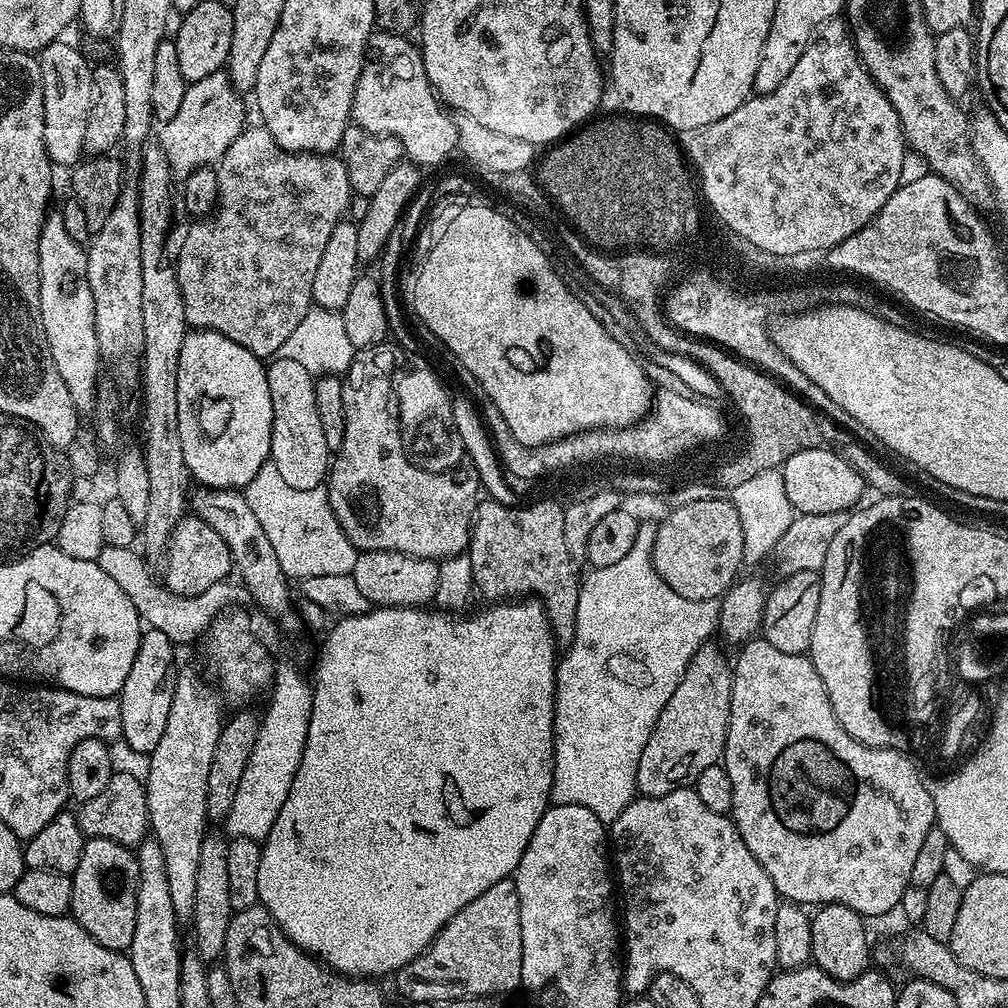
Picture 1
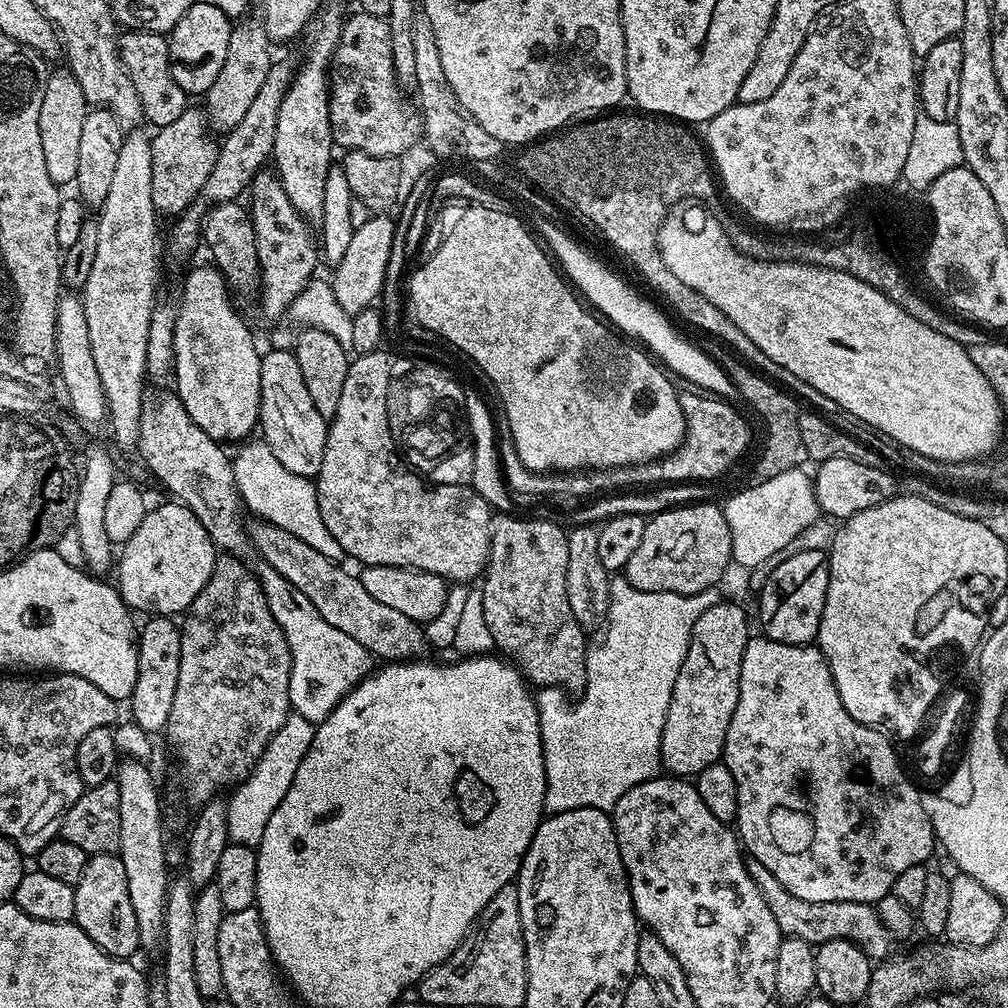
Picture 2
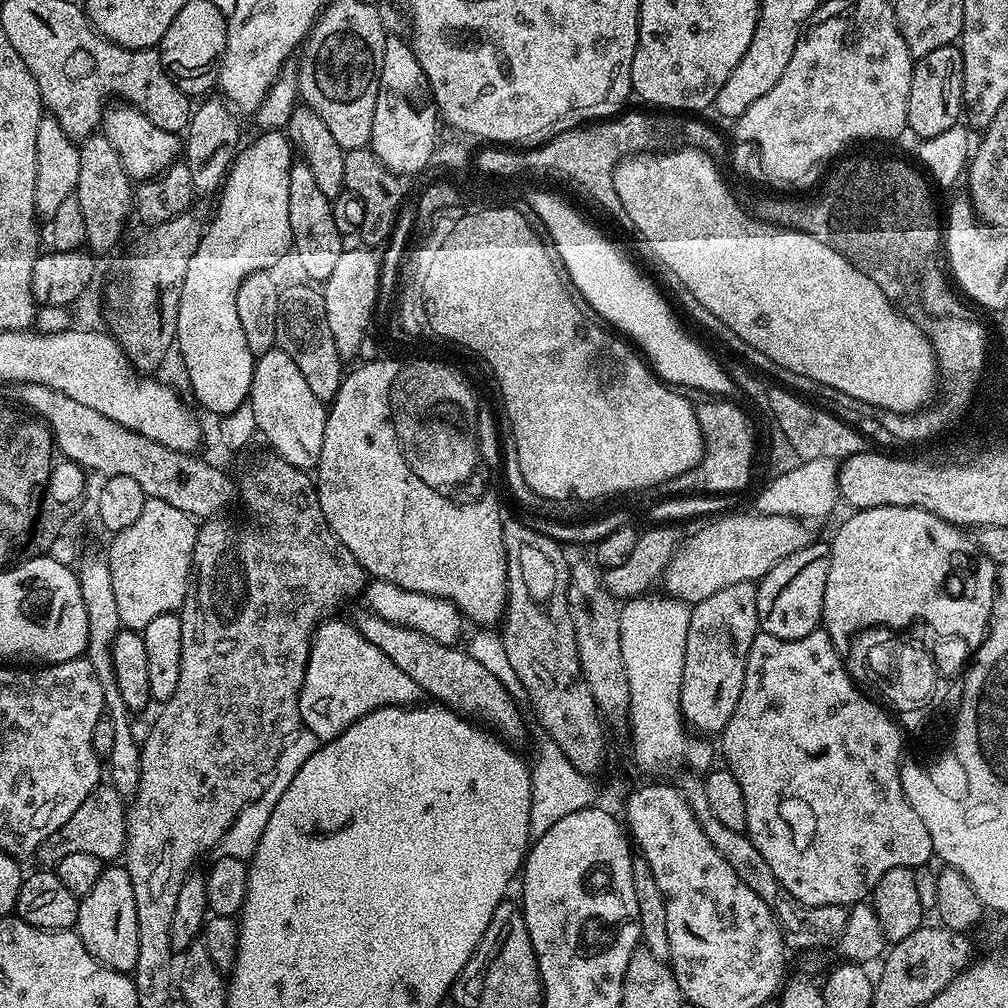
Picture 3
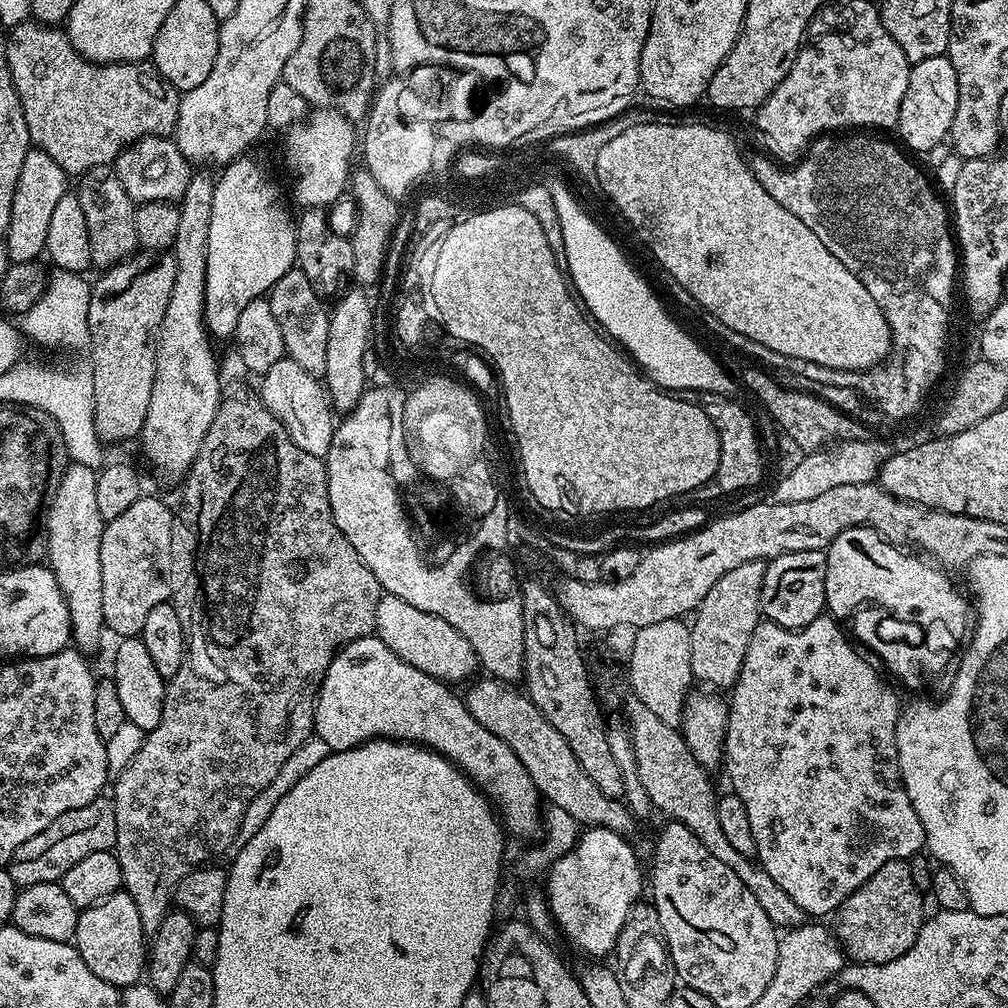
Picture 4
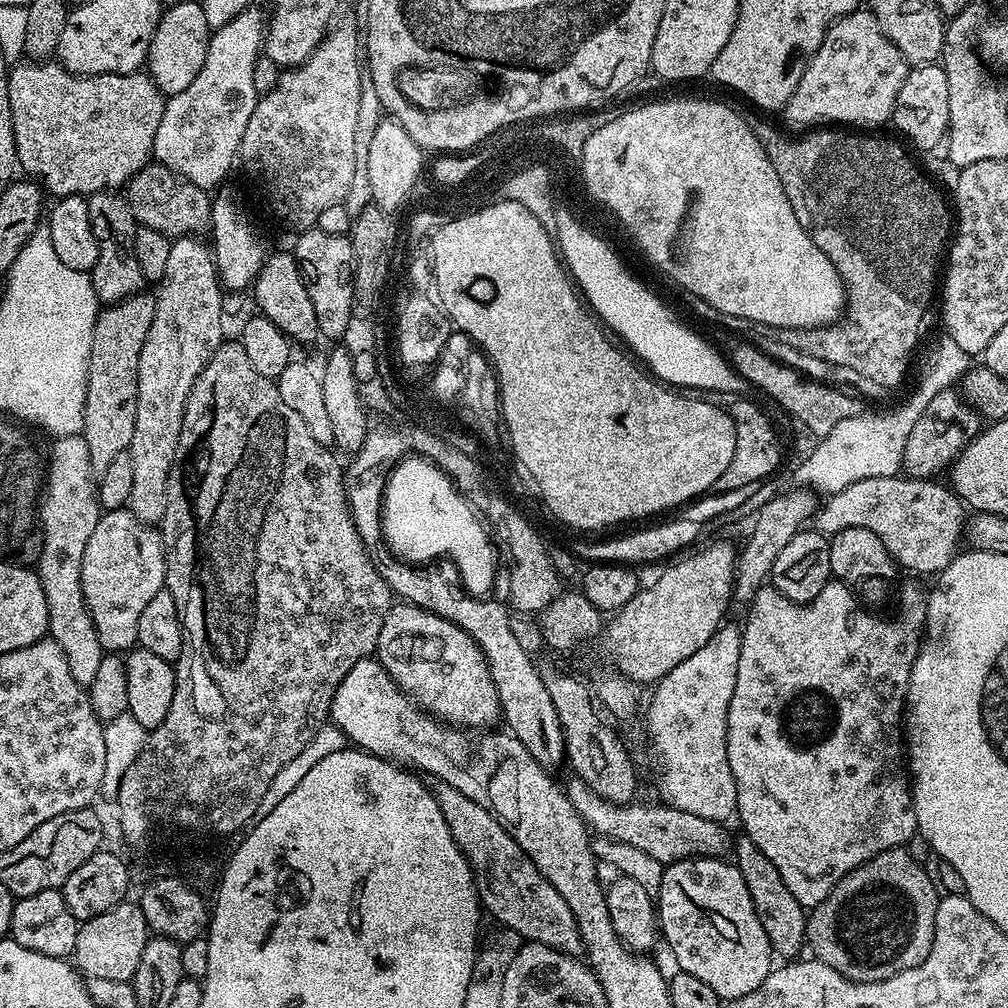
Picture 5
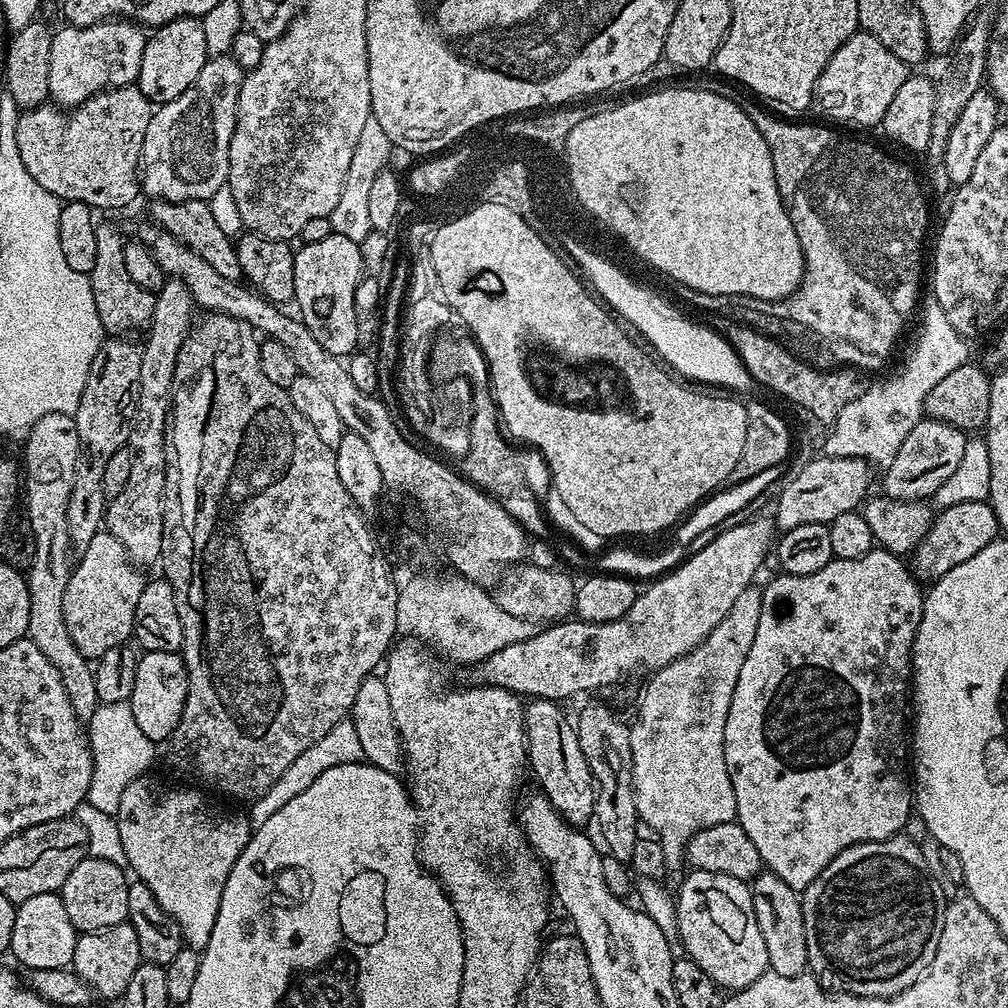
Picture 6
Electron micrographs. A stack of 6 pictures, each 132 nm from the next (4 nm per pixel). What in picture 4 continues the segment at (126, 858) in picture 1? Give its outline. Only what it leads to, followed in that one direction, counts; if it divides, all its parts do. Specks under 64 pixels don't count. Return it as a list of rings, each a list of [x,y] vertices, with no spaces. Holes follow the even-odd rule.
[[[118,891],[110,898],[83,909],[74,943],[82,962],[86,962],[102,982],[110,982],[115,988],[129,988],[145,975],[149,949],[142,918],[138,918],[138,906],[134,906],[134,898],[130,898],[128,892]]]

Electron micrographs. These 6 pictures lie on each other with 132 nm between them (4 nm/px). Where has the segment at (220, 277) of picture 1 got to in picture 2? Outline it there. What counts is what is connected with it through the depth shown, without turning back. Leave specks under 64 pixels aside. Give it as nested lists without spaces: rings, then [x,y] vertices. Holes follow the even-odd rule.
[[[268,170],[257,172],[250,185],[251,192],[250,215],[260,263],[260,312],[266,319],[276,320],[291,309],[300,292],[313,279],[316,260],[318,264],[318,244],[308,221],[301,218],[294,206],[290,206],[290,198],[286,198],[279,176]]]

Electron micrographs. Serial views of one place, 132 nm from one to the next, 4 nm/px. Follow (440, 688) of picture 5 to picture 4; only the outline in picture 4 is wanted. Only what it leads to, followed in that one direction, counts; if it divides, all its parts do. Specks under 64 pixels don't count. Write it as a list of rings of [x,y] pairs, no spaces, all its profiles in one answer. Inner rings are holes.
[[[381,595],[376,607],[374,632],[394,654],[398,654],[398,658],[402,658],[402,662],[418,666],[418,670],[430,674],[435,680],[467,681],[473,675],[471,672],[477,671],[474,646],[470,646],[470,642],[466,642],[450,622],[442,622],[442,618],[434,614],[426,614],[426,610],[414,610],[414,606],[402,602],[402,598],[397,596]]]

